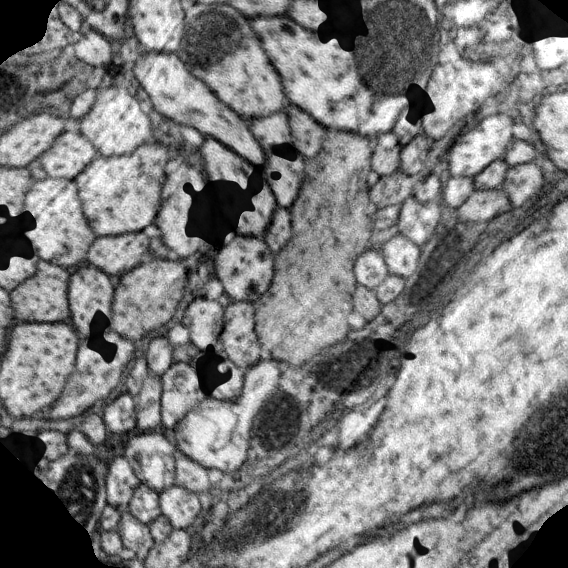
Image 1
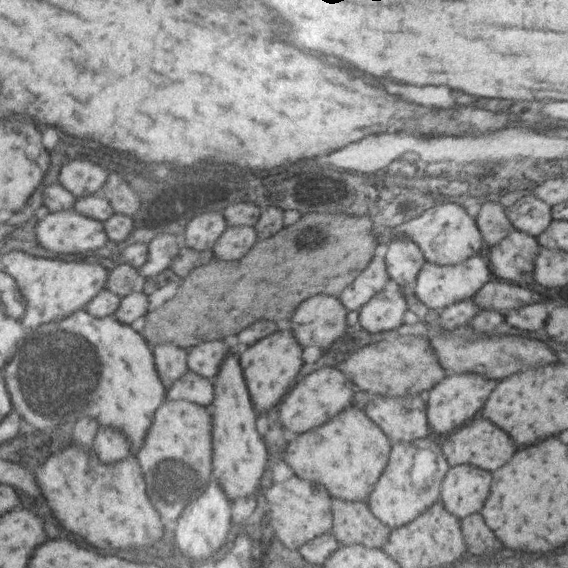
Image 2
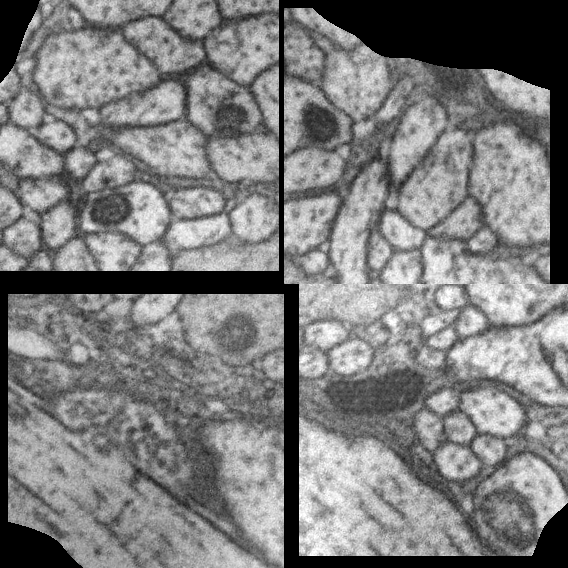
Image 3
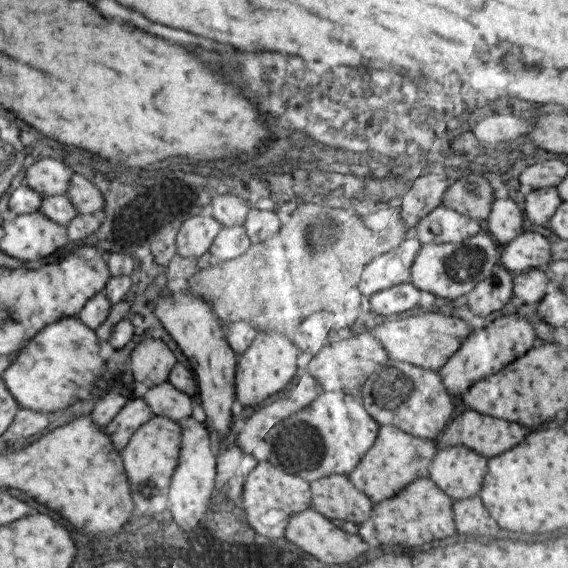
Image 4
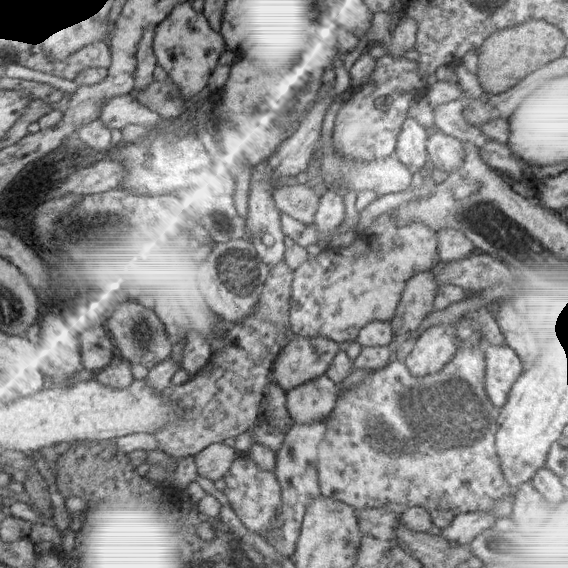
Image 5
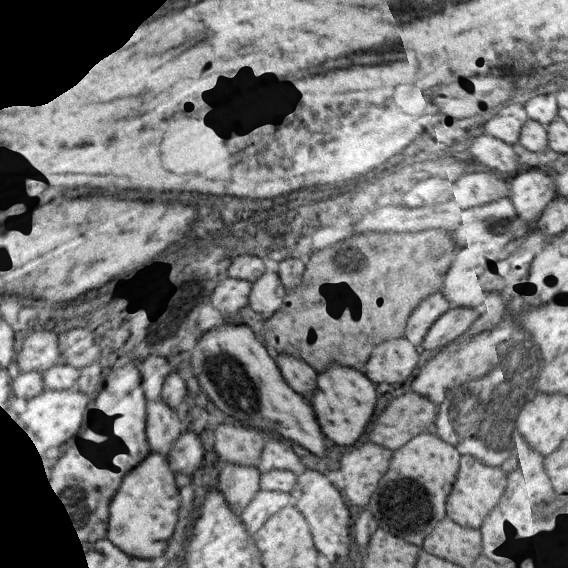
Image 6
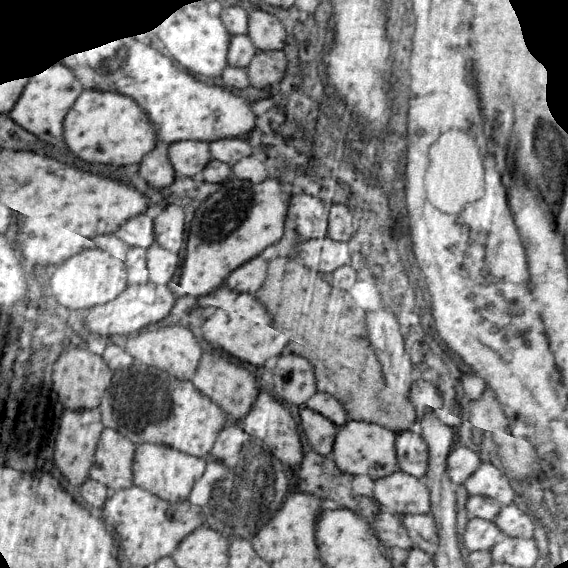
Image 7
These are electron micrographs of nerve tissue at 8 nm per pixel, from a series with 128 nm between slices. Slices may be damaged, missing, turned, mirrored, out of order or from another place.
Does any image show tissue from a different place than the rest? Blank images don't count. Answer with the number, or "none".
5

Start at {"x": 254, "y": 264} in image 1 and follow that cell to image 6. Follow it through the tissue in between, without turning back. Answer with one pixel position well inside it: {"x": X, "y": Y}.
{"x": 394, "y": 362}

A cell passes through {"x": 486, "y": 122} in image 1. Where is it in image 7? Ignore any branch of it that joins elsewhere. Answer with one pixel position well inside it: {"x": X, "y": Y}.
{"x": 197, "y": 42}

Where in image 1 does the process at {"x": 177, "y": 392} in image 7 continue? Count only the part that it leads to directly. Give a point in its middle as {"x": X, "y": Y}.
{"x": 121, "y": 192}

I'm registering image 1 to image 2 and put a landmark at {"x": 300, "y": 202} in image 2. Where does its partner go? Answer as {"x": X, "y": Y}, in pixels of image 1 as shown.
{"x": 368, "y": 342}

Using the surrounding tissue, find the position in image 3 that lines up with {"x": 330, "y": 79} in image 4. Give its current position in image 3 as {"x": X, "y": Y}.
{"x": 160, "y": 477}

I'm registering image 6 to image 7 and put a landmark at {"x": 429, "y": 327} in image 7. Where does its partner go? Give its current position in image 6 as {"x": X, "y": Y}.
{"x": 342, "y": 183}

